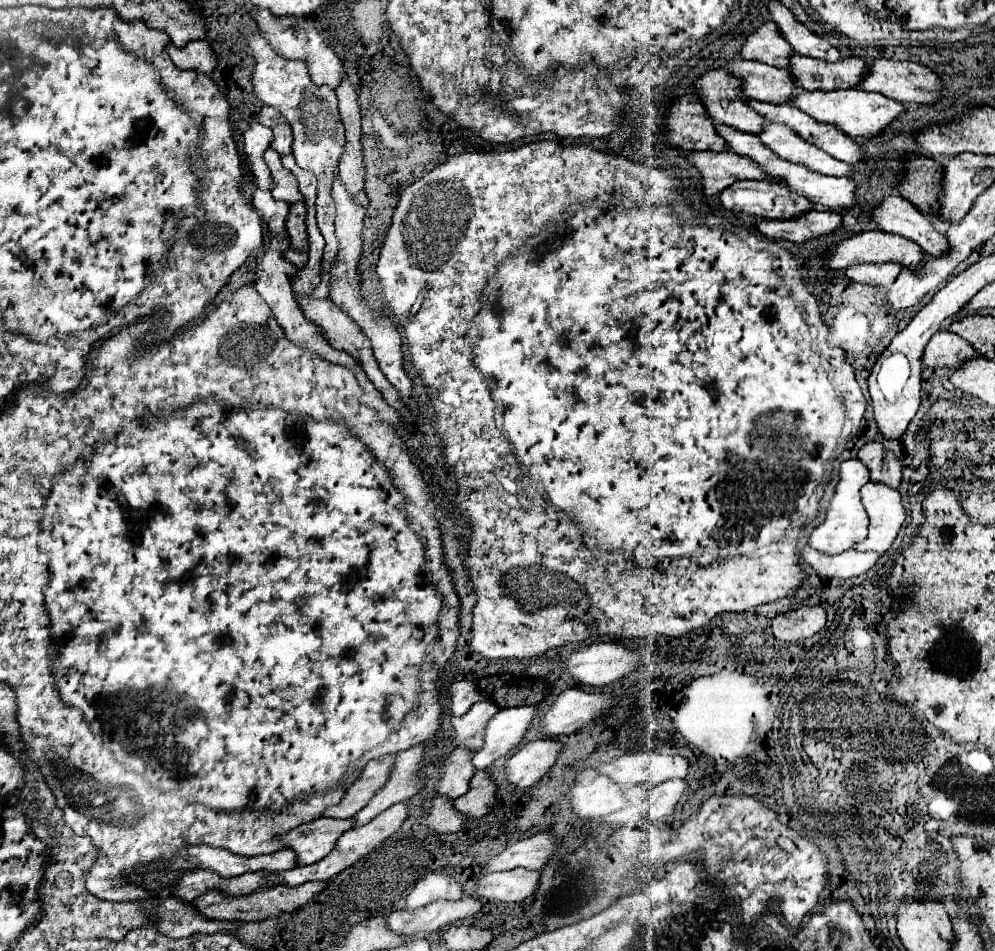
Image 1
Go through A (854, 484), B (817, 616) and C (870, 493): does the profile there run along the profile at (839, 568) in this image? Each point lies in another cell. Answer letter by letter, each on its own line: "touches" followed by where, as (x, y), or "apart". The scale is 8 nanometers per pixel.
A: touches (828, 553)
B: apart
C: touches (865, 551)

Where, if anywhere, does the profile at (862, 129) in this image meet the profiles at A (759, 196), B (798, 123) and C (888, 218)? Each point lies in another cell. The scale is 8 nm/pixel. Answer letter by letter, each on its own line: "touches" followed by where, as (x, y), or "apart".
A: apart
B: touches (818, 120)
C: apart

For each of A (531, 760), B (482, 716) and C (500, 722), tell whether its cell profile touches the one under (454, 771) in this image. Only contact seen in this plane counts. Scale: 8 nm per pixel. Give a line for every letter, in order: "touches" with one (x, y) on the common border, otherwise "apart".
A: apart
B: touches (464, 748)
C: touches (471, 762)

